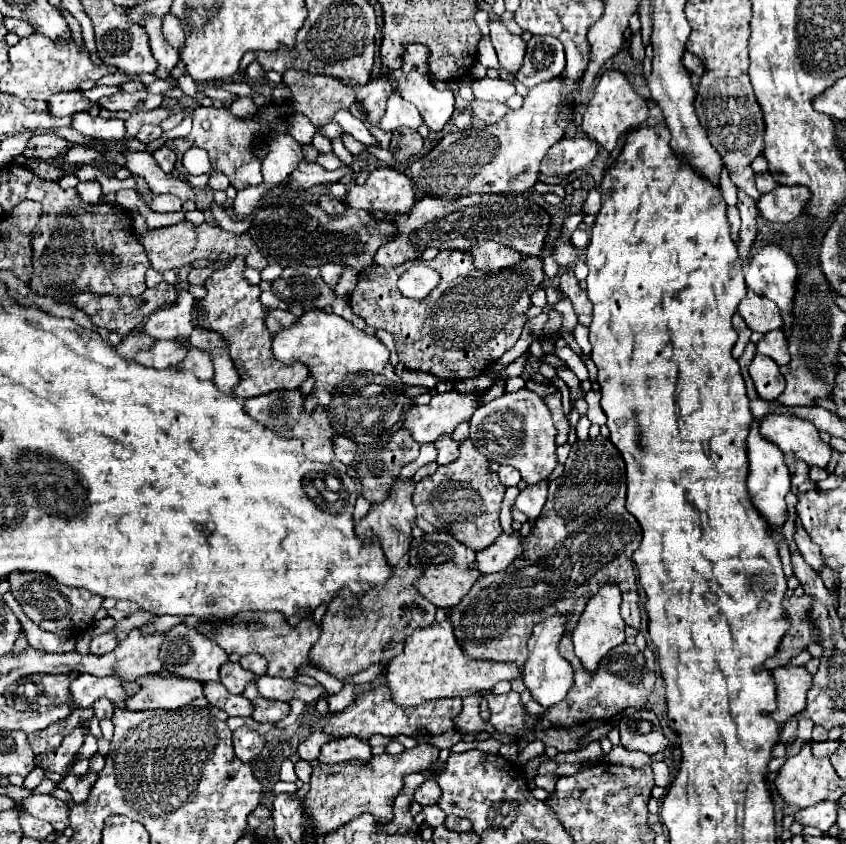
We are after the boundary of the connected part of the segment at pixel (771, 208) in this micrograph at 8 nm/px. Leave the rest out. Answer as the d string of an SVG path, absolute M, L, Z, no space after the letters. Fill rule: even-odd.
M776 186L758 200L758 212L770 222L790 222L802 214L808 196L804 186Z

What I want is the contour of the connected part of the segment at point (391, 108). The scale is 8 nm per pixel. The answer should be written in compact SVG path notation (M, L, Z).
M390 78L390 84L394 88L394 94L388 98L388 106L386 106L386 114L382 116L378 128L382 130L396 130L400 126L418 130L418 126L422 124L422 118L418 114L418 110L412 104L404 104L400 92L398 92L398 80Z

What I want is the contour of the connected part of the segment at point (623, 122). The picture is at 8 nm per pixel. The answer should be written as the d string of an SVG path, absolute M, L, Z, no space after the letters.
M606 70L598 80L598 86L588 104L588 110L582 116L582 132L592 142L598 142L606 152L612 152L616 148L620 136L624 136L630 128L642 126L646 122L646 118L648 118L646 102L634 92L634 88L626 80L626 76L618 70Z

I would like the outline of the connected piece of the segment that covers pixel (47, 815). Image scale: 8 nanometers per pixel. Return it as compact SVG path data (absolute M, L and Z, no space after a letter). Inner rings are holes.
M26 796L18 802L18 806L22 810L26 810L28 814L42 818L46 822L58 822L58 820L66 820L68 818L68 806L62 800L56 800L52 796Z

